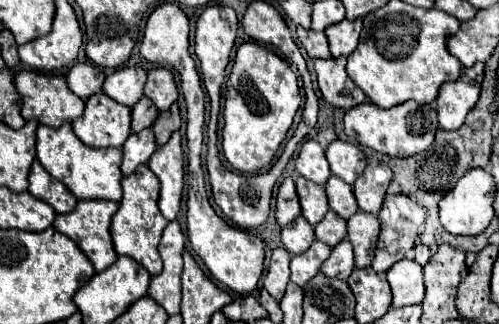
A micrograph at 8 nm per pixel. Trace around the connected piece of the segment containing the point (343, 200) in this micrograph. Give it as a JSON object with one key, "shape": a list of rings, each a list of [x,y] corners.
{"shape":[[[331,176],[325,184],[325,192],[327,192],[327,198],[329,198],[331,210],[337,212],[341,218],[349,220],[349,216],[353,216],[359,210],[355,196],[353,196],[353,186],[343,182],[341,178]]]}

